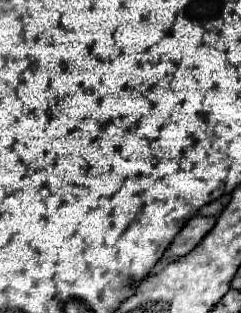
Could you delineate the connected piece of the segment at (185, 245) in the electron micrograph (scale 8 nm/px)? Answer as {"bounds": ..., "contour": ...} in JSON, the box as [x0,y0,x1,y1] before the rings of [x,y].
{"bounds":[169,214,215,256],"contour":[[[197,214],[197,216],[193,216],[185,226],[183,226],[183,230],[175,236],[175,240],[171,242],[171,246],[169,246],[169,252],[173,254],[173,256],[185,256],[187,252],[191,252],[201,240],[203,240],[203,236],[215,226],[215,218],[211,218],[211,216],[201,216],[201,214]]]}

